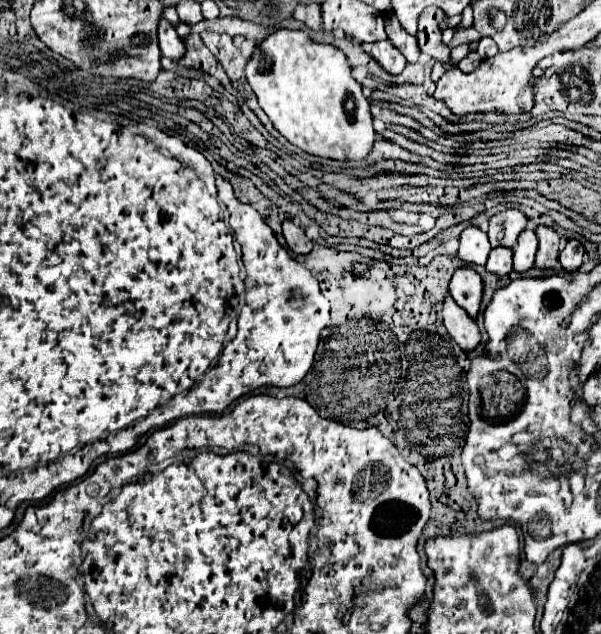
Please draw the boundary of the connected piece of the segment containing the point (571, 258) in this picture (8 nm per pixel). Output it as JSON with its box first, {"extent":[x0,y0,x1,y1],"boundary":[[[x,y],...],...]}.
{"extent":[560,240,584,272],"boundary":[[[568,240],[566,248],[560,252],[560,266],[566,272],[576,272],[584,262],[584,248],[578,240]]]}

